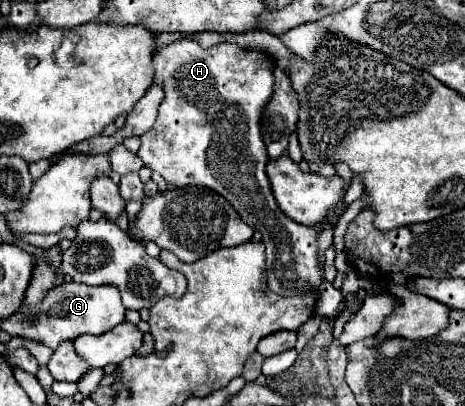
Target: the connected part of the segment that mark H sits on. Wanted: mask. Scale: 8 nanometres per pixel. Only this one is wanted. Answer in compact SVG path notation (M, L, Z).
M178 40L154 54L154 68L154 84L162 84L166 96L160 104L156 124L152 130L140 136L142 146L138 156L142 158L144 166L152 172L158 172L166 182L174 186L206 186L224 196L240 214L240 218L244 218L246 224L250 222L250 226L262 234L262 242L266 246L266 284L272 292L286 292L286 296L296 296L310 288L314 296L318 296L318 286L324 282L316 256L318 232L314 226L298 224L282 214L264 172L268 154L260 136L260 118L266 102L272 98L272 60L264 52L246 50L230 42L204 50L194 40Z

